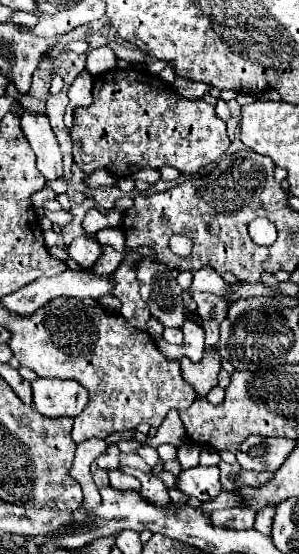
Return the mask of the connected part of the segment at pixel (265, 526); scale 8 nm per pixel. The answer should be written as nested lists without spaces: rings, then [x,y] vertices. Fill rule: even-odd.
[[[269,507],[269,509],[261,509],[259,513],[257,513],[257,519],[255,519],[255,529],[257,531],[261,531],[261,533],[265,533],[265,535],[269,535],[271,533],[271,521],[273,521],[273,513],[275,511],[275,507]]]

